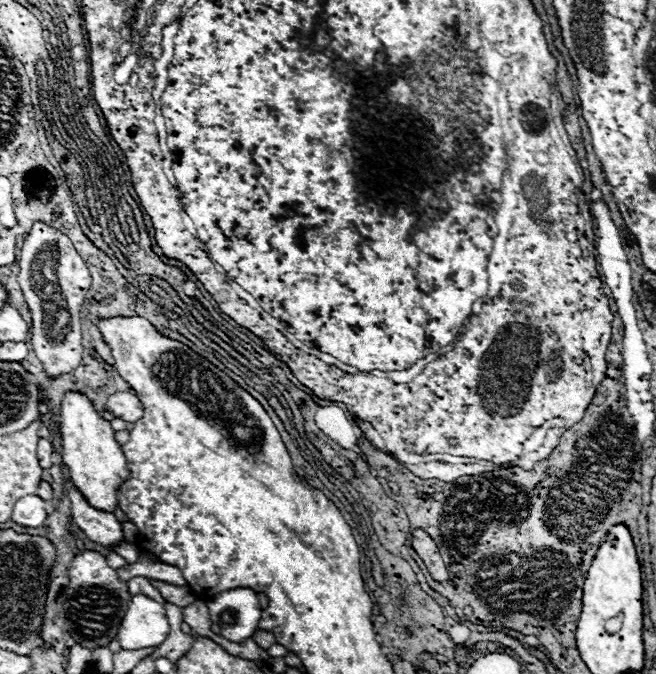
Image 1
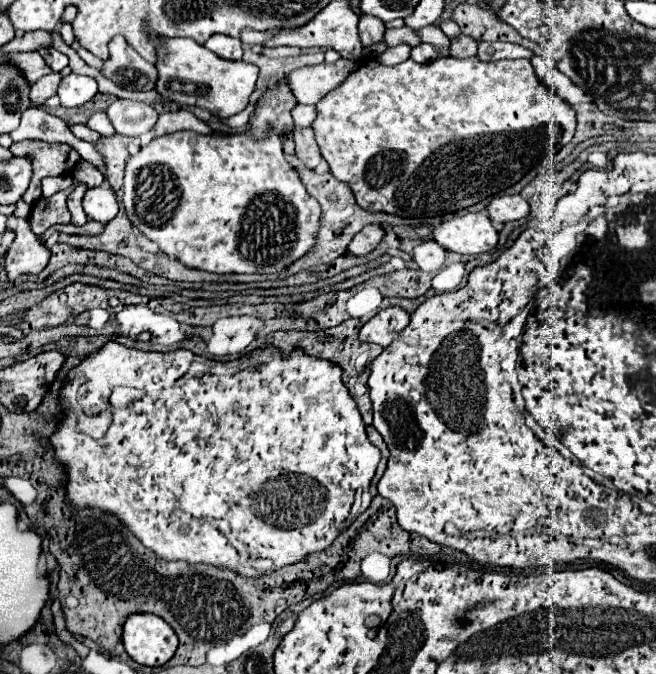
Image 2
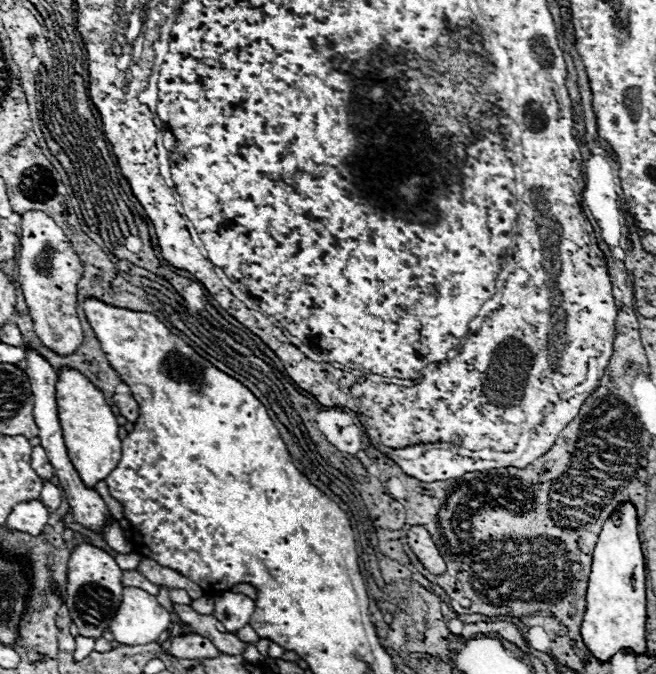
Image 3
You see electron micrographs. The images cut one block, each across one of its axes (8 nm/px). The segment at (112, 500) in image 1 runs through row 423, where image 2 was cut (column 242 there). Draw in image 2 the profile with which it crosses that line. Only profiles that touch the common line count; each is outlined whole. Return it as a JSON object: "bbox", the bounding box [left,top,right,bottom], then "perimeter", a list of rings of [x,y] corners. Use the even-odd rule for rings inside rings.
{"bbox":[156,36,258,118],"perimeter":[[[160,36],[156,44],[156,54],[158,54],[156,92],[160,92],[164,98],[170,98],[184,106],[204,108],[220,118],[234,116],[246,108],[258,78],[256,66],[244,60],[238,62],[224,60],[214,52],[210,52],[208,48],[194,42],[192,38]]]}

